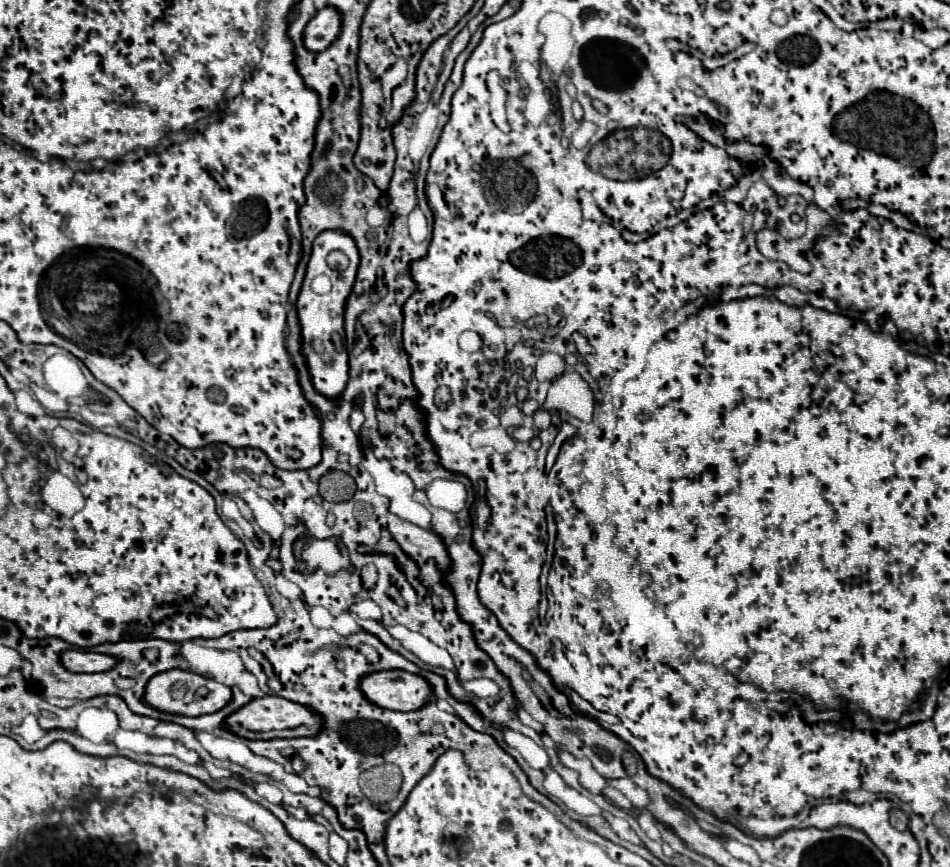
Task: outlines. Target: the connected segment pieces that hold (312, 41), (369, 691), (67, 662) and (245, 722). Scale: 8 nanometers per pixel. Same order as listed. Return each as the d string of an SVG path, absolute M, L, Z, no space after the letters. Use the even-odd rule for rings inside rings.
M325 6L303 30L303 46L309 52L323 52L339 36L339 12Z
M405 670L367 674L359 682L359 690L369 702L401 712L417 710L431 700L431 686L427 686L427 680Z
M65 650L61 652L61 664L69 672L105 672L115 666L115 658L107 654L95 654L95 652L85 652L85 650Z
M263 696L263 698L253 698L249 704L229 714L223 724L229 732L247 740L273 740L273 738L299 738L299 736L317 734L323 720L317 714L311 714L311 710L307 710L305 706L299 706L291 700L279 696Z

